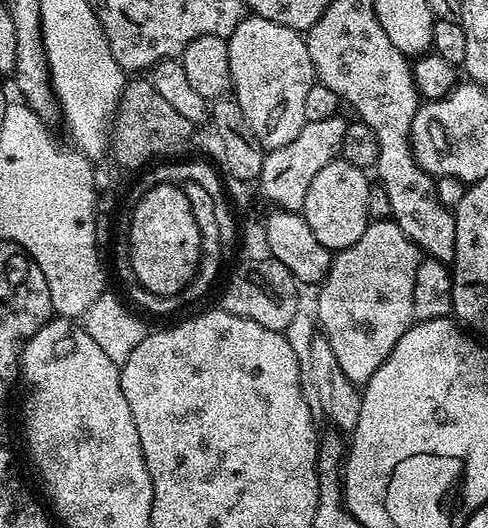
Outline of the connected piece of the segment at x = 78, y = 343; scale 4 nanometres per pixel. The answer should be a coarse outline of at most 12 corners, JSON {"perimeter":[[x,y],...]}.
{"perimeter":[[77,321],[26,342],[33,469],[152,484],[113,363]]}

